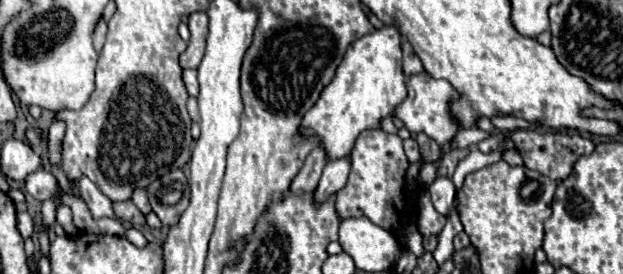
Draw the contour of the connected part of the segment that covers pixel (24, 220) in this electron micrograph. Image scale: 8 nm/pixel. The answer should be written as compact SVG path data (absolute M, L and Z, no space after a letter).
M26 211L18 213L18 229L20 229L20 233L24 237L30 237L32 231L34 231L34 221L32 221L32 217Z

